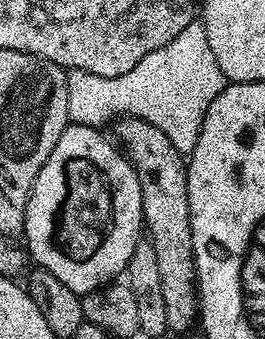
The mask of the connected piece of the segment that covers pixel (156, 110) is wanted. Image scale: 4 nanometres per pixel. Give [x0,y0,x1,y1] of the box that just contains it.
[66,20,225,155]

